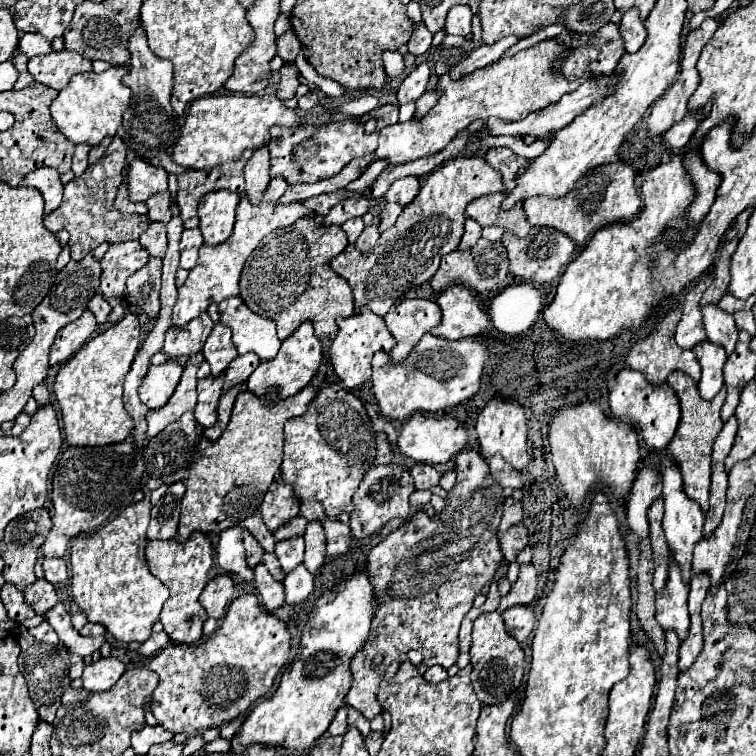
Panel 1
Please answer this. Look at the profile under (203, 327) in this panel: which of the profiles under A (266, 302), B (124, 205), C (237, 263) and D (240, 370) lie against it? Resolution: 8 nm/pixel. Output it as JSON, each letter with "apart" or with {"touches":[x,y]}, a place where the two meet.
{"A":"apart","B":"apart","C":{"touches":[189,321]},"D":"apart"}

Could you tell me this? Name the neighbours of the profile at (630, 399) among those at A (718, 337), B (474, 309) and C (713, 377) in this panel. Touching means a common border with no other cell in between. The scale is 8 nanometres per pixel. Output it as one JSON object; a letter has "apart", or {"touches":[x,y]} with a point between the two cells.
{"A":"apart","B":"apart","C":"apart"}

